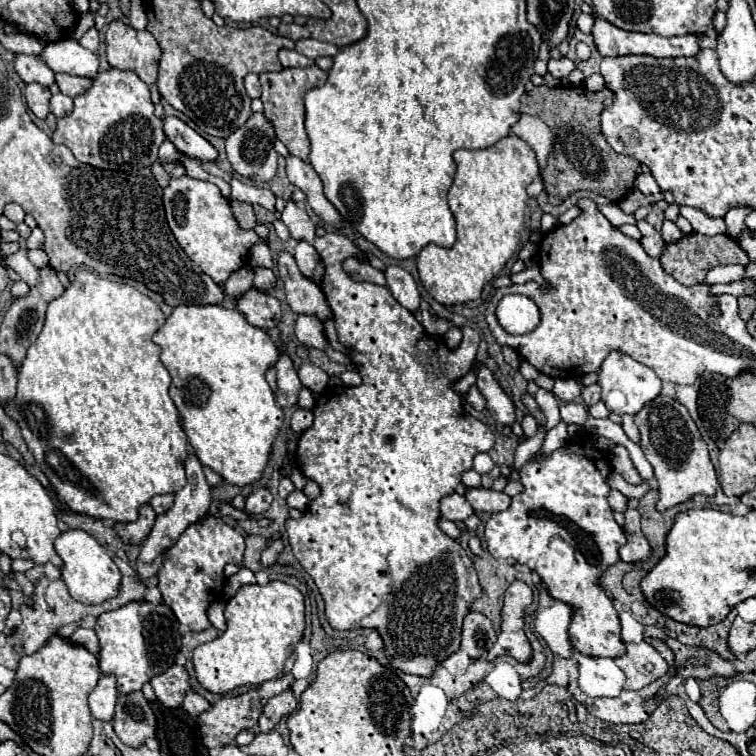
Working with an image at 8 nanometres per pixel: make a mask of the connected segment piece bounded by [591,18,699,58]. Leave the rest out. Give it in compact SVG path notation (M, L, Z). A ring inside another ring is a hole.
M595 18L593 26L595 46L601 56L627 56L627 54L651 54L655 58L677 58L677 56L695 56L699 52L699 38L693 34L687 36L659 36L659 34L641 34L627 32L603 18Z

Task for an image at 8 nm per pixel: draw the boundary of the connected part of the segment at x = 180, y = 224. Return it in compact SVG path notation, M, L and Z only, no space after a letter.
M181 176L181 178L171 178L169 186L167 186L167 194L163 194L163 198L167 196L167 224L173 232L173 236L177 238L179 246L185 250L185 254L207 274L211 276L217 284L223 284L231 272L239 270L245 262L247 262L247 254L249 248L257 242L261 242L261 238L251 230L245 234L245 230L239 228L237 220L231 214L229 202L221 196L219 188L211 182L203 182L203 180L195 180L191 176Z

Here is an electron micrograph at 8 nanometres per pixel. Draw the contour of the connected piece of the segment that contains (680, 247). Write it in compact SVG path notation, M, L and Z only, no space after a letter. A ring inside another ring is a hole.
M689 234L679 242L665 244L665 250L661 254L661 264L667 274L671 274L677 282L683 286L695 286L705 280L705 274L713 266L727 266L727 264L741 264L747 266L747 254L739 248L739 244L727 236L727 234L717 234L717 236L705 236L705 234Z

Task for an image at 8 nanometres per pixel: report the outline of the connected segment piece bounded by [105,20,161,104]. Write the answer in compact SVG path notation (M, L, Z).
M113 20L105 34L107 44L107 62L119 70L133 70L141 76L143 82L151 86L151 98L159 104L161 96L157 92L157 68L161 50L153 34L147 30L135 30L133 26Z

